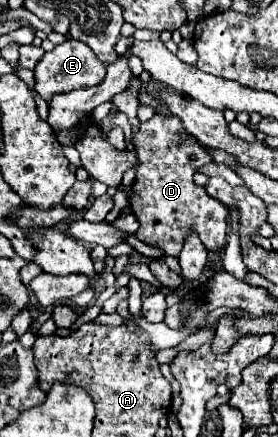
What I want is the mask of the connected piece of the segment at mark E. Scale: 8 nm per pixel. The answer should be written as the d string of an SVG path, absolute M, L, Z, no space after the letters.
M70 38L64 44L56 46L52 52L46 52L38 60L38 64L34 68L34 90L40 94L42 100L50 102L52 96L56 96L56 94L96 86L104 80L104 76L106 76L106 66L94 56L94 52L90 52L90 46Z

